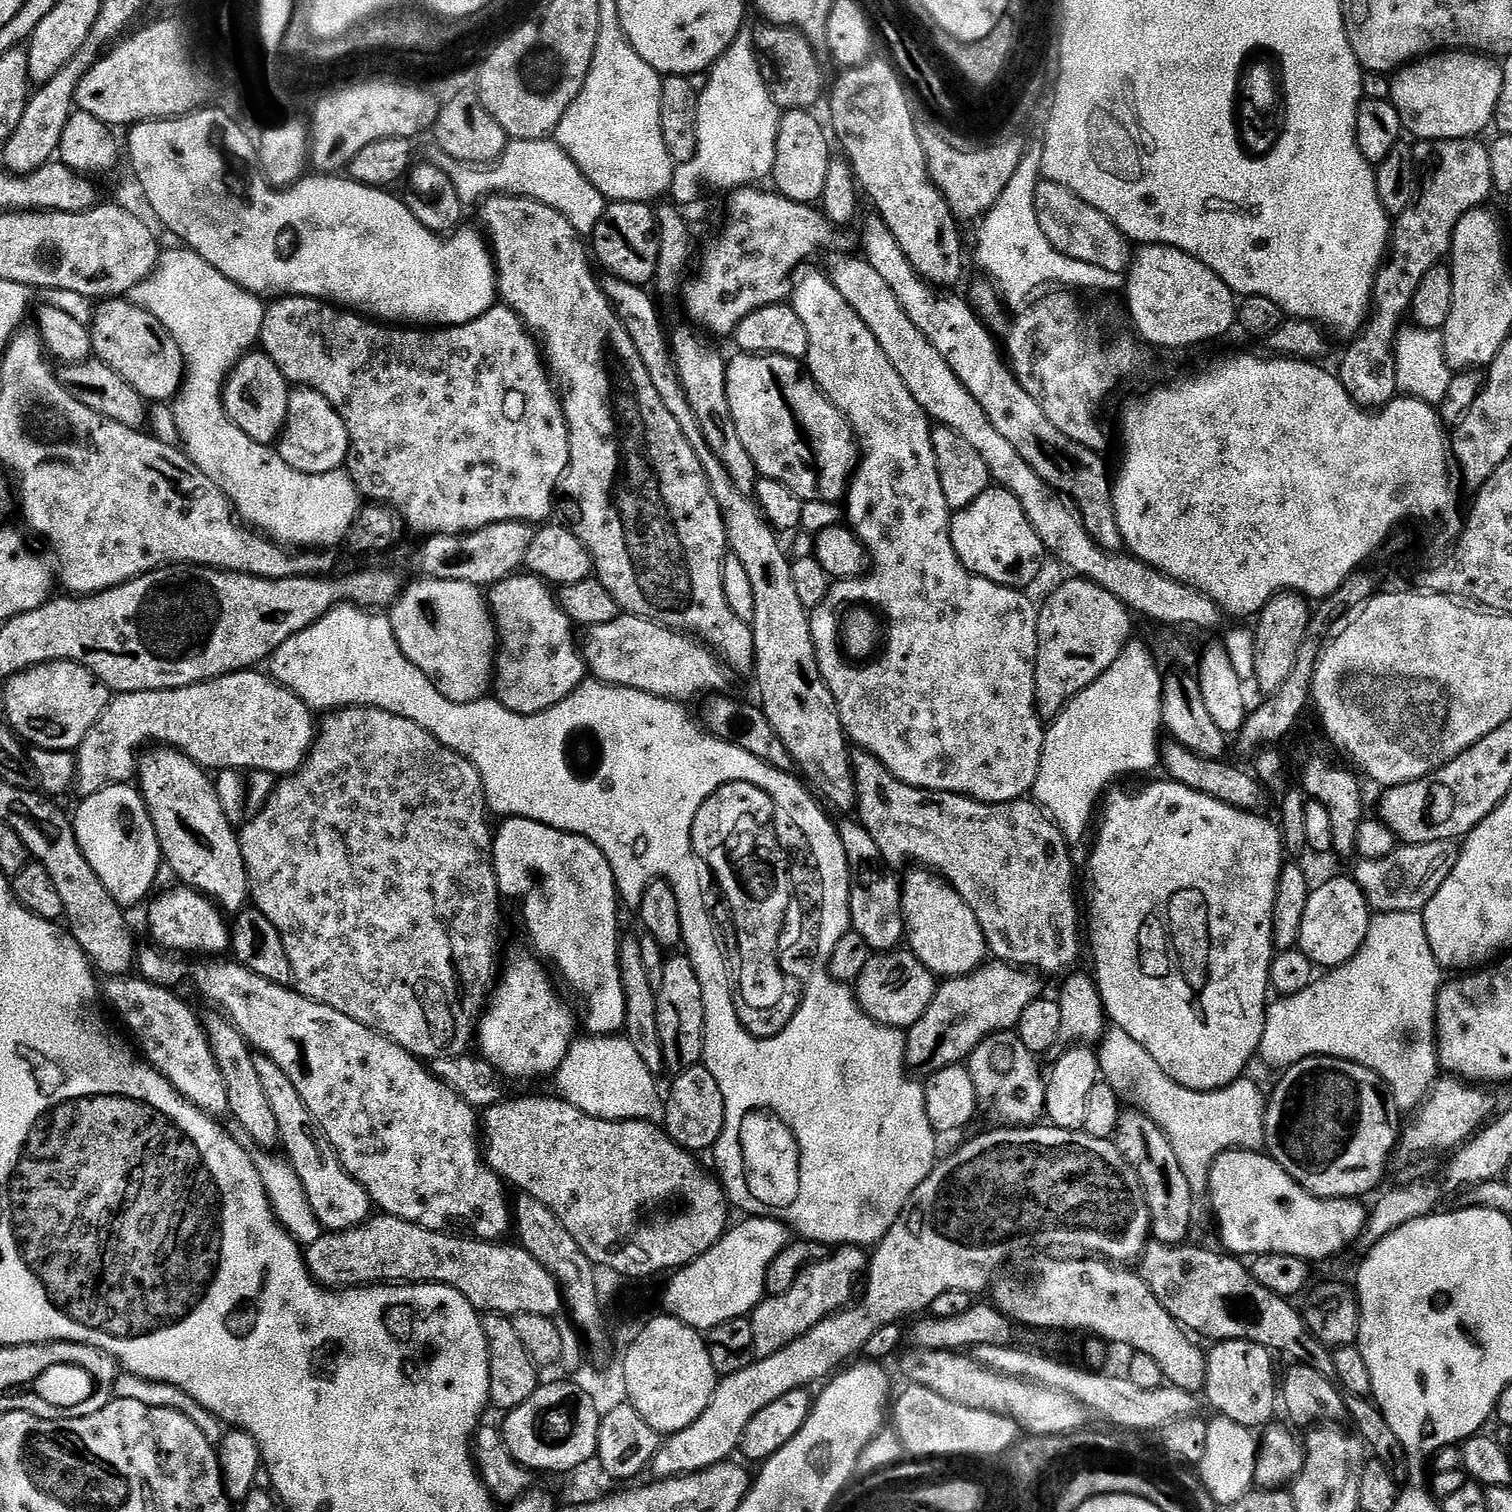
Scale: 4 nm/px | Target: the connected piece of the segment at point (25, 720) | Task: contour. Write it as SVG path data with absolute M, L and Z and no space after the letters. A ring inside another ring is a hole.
M72 660L35 664L16 676L7 677L3 687L6 690L6 719L9 720L7 723L14 729L16 735L27 741L29 745L50 751L72 752L79 748L90 726L94 726L102 710L106 710L110 699L110 689L88 668L75 664Z

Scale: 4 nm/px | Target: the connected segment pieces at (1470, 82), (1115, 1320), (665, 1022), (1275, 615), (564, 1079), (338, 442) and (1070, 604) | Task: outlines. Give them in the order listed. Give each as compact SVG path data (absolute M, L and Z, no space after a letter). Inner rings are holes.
M1440 50L1405 64L1392 76L1392 105L1398 110L1405 129L1422 140L1466 140L1479 137L1480 131L1496 119L1496 107L1504 85L1503 67L1495 59L1467 50Z
M1103 1258L1068 1259L1072 1260L1044 1260L1041 1264L1030 1265L1025 1272L1020 1272L1017 1276L1001 1275L991 1285L991 1303L1003 1316L1009 1316L1016 1323L1025 1324L1028 1328L1041 1330L1069 1328L1072 1332L1092 1332L1088 1334L1104 1342L1113 1340L1116 1344L1125 1344L1126 1347L1133 1348L1131 1350L1133 1353L1154 1358L1154 1362L1158 1362L1162 1370L1165 1381L1171 1387L1197 1394L1203 1393L1208 1369L1205 1349L1200 1349L1195 1344L1197 1341L1181 1328L1179 1322L1170 1318L1170 1314L1166 1314L1162 1302L1154 1298L1150 1286L1146 1286L1139 1271Z
M672 954L665 959L662 986L656 989L658 1032L662 1038L665 1069L672 1074L690 1070L704 1059L706 1010L702 1006L702 986L686 954Z
M1286 591L1270 598L1270 602L1266 602L1264 609L1258 613L1254 627L1254 684L1265 692L1265 697L1275 695L1286 686L1290 670L1294 670L1294 662L1298 662L1298 650L1314 624L1313 609L1308 607L1309 601L1300 593Z
M581 1035L572 1041L566 1058L562 1058L562 1066L554 1074L555 1080L559 1099L599 1120L660 1122L664 1119L662 1088L660 1092L657 1077L646 1070L646 1062L642 1062L627 1035Z
M293 387L288 394L288 413L284 431L280 433L278 451L286 466L302 470L302 474L326 474L341 471L348 463L350 434L346 422L330 402L315 388Z
M1068 578L1052 592L1052 597L1045 602L1038 612L1038 658L1036 659L1036 711L1041 720L1051 722L1060 711L1069 704L1086 686L1090 686L1122 654L1122 650L1133 639L1133 613L1110 590L1098 586L1092 580Z

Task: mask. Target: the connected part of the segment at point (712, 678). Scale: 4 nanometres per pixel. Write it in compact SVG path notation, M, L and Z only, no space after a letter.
M621 614L614 622L587 629L582 636L582 651L587 671L597 681L613 688L633 688L667 700L689 702L705 694L729 691L729 669L717 653L691 635L656 624L644 616Z

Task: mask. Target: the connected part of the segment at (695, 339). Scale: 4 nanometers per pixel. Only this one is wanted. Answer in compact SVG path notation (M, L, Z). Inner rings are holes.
M684 322L681 328L671 329L670 332L672 361L676 363L680 381L686 390L690 410L694 410L698 426L702 426L702 438L706 438L706 446L714 450L714 458L722 462L726 474L730 474L730 482L734 482L734 486L742 494L751 497L756 491L758 473L750 454L746 454L746 446L742 446L742 438L738 438L734 414L730 414L730 402L726 398L726 356L711 342L713 343L701 329Z

